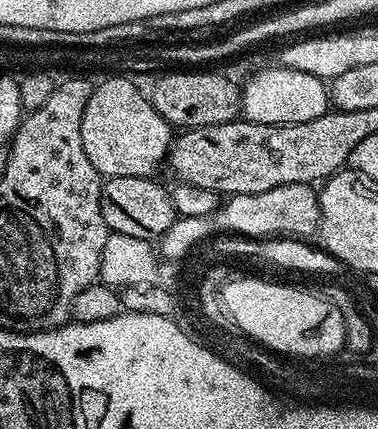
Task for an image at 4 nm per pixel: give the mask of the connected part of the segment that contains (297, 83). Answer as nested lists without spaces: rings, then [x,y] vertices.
[[[273,67],[241,85],[245,119],[261,124],[295,124],[312,122],[312,118],[320,118],[328,111],[328,88],[319,76],[304,74],[304,70]]]

